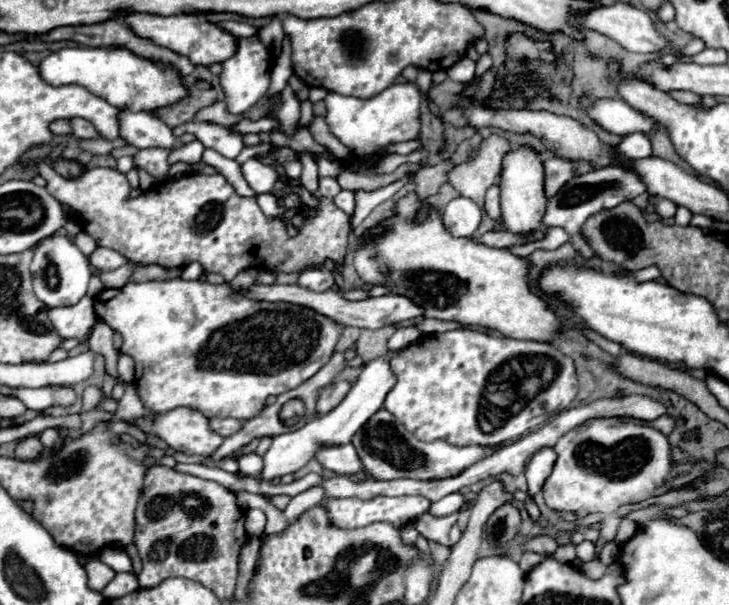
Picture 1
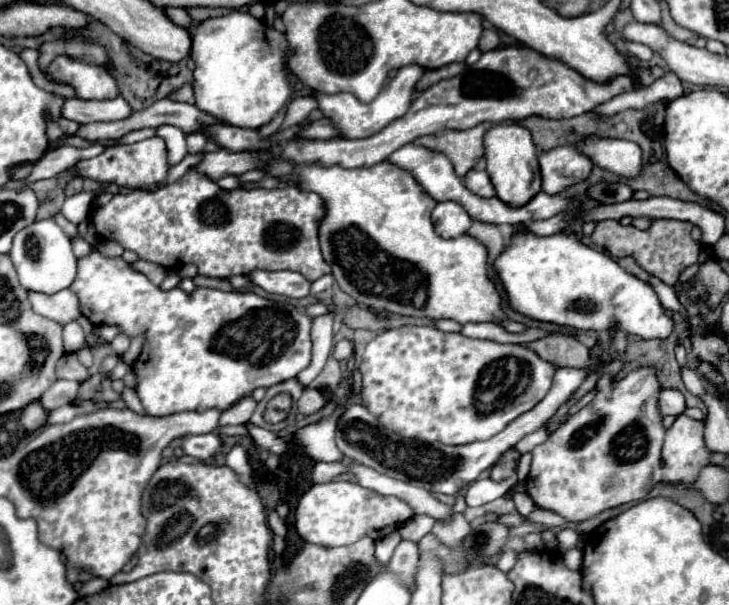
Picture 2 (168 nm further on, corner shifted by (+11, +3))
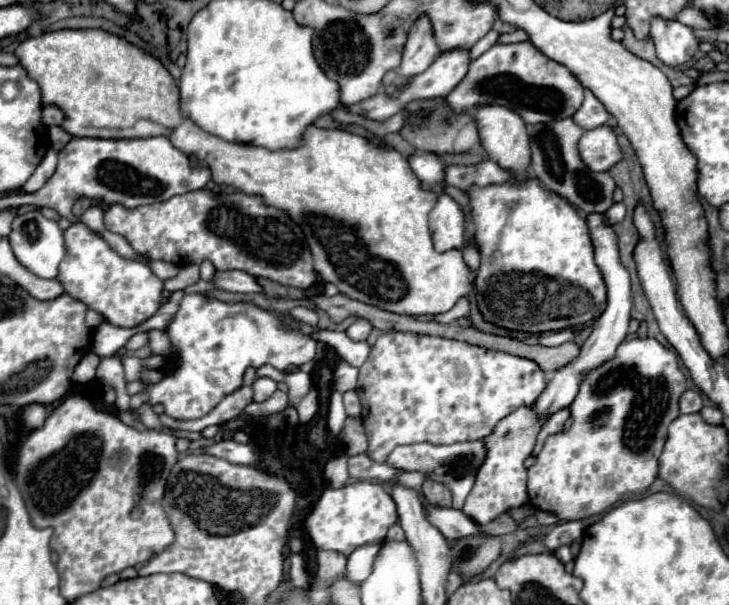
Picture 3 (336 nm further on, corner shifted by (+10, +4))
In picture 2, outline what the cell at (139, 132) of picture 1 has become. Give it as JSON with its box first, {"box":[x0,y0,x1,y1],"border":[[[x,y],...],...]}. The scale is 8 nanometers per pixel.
{"box":[62,97,132,123],"border":[[[116,97],[110,101],[84,101],[84,99],[68,99],[62,107],[62,117],[72,119],[76,123],[90,121],[120,121],[132,115],[132,107],[124,97]]]}

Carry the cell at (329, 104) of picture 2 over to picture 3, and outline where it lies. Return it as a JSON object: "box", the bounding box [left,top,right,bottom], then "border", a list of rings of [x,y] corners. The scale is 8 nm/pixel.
{"box":[401,14,439,78],"border":[[[421,14],[415,18],[415,22],[409,24],[409,36],[403,50],[403,62],[401,62],[401,76],[411,78],[415,74],[421,74],[431,66],[431,62],[439,56],[439,48],[433,36],[431,20]]]}

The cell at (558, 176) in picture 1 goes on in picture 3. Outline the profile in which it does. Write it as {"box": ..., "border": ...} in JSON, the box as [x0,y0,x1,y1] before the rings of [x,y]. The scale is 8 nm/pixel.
{"box":[579,124,623,172],"border":[[[603,124],[593,130],[585,130],[579,140],[579,154],[583,162],[595,172],[605,172],[615,166],[623,158],[615,128]]]}

